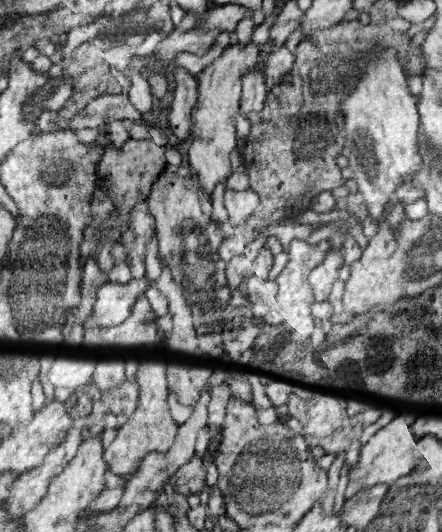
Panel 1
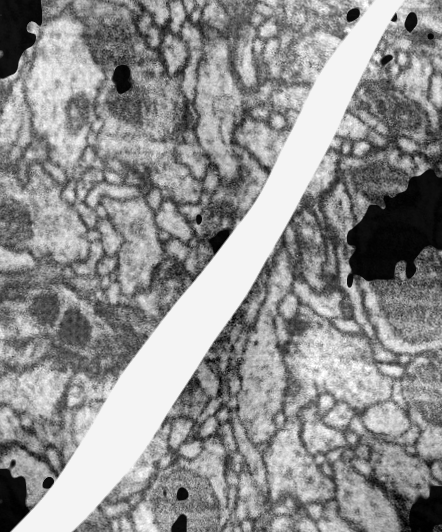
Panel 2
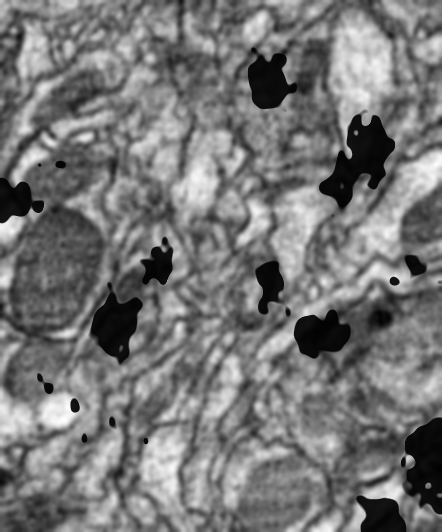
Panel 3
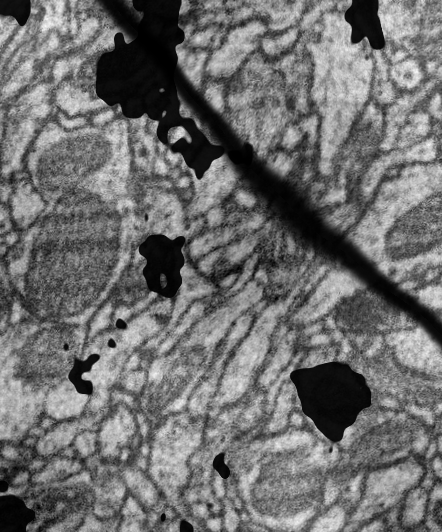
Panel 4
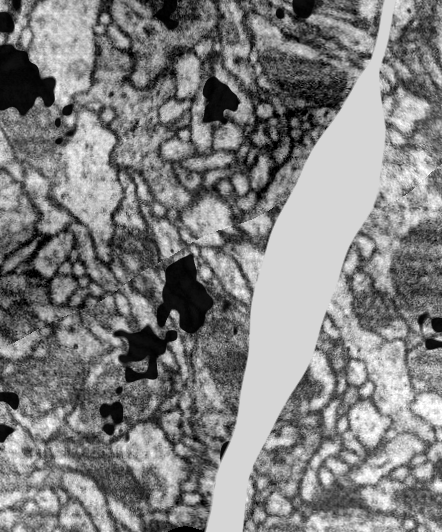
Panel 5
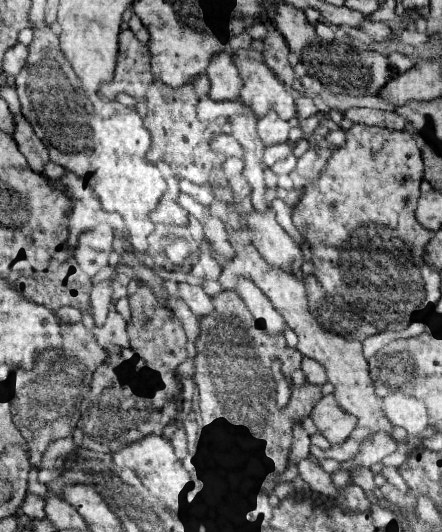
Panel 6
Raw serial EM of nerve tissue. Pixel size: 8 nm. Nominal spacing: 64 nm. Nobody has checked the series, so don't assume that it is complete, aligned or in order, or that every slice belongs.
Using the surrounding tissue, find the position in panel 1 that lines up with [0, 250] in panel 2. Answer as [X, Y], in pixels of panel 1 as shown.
[432, 287]

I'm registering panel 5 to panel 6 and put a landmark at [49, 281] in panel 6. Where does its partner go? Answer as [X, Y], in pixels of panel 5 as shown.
[5, 282]

